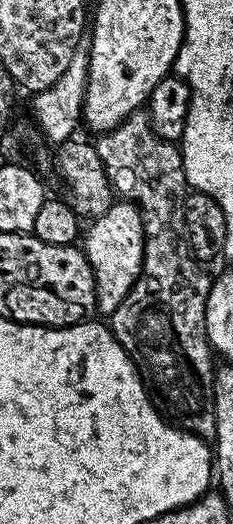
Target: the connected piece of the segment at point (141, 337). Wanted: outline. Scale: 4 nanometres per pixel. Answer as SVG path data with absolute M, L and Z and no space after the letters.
M148 111L131 113L119 126L115 126L96 137L97 153L103 162L109 184L120 199L130 200L141 209L145 227L145 260L141 264L141 275L131 286L127 298L108 317L109 329L113 337L123 346L123 350L133 360L137 372L145 384L145 390L157 411L183 432L206 442L217 435L215 406L213 405L213 383L215 353L205 337L205 315L207 314L207 294L213 285L213 276L206 265L193 255L185 221L185 198L187 185L183 158L177 144L167 142L155 134L149 121Z

